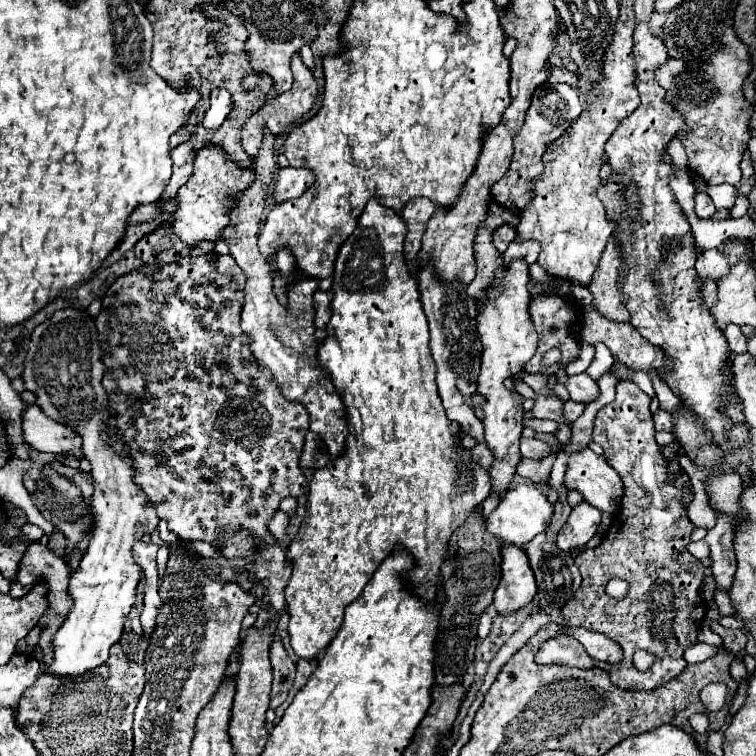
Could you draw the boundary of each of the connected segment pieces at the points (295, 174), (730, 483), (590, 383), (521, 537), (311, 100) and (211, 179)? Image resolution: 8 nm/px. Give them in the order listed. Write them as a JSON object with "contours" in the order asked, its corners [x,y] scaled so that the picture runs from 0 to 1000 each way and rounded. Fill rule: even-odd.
{"contours":[[[[372,222],[366,228],[358,262],[364,270],[393,262],[409,243],[414,243],[414,230],[406,222]]],[[[956,627],[933,638],[938,651],[938,664],[951,675],[964,680],[978,693],[978,656],[983,651],[983,635],[978,627]]],[[[763,495],[763,497],[753,497],[750,500],[750,516],[758,532],[769,532],[769,534],[779,534],[787,526],[792,526],[792,511],[790,505],[776,495]]],[[[689,640],[684,646],[676,646],[663,659],[660,669],[644,685],[644,701],[671,720],[689,722],[702,717],[713,704],[718,704],[729,690],[729,683],[731,683],[731,667],[724,661],[724,656],[708,640]]],[[[390,71],[390,74],[388,74],[388,79],[385,79],[385,93],[388,93],[388,114],[385,114],[385,119],[380,119],[380,122],[374,122],[374,124],[356,127],[356,130],[348,135],[348,140],[345,140],[335,153],[329,153],[327,161],[324,161],[321,169],[319,169],[321,196],[324,196],[324,201],[327,201],[332,209],[340,204],[340,196],[343,196],[343,190],[345,190],[345,180],[348,180],[345,172],[348,172],[348,167],[356,169],[358,177],[374,177],[382,164],[396,161],[398,156],[403,156],[403,153],[406,153],[411,146],[417,146],[417,140],[419,140],[417,132],[419,132],[422,119],[419,119],[419,111],[417,111],[417,103],[414,103],[411,93],[409,93],[409,90],[401,85],[401,79],[398,79],[398,71]]],[[[271,190],[258,204],[258,228],[253,230],[247,243],[239,246],[239,251],[237,251],[237,257],[231,262],[234,278],[224,286],[224,294],[216,294],[216,296],[221,296],[224,307],[231,310],[234,315],[239,315],[247,325],[258,325],[258,323],[263,323],[269,317],[287,317],[287,315],[292,315],[292,302],[300,296],[300,280],[308,272],[306,262],[313,259],[316,254],[321,254],[332,241],[335,241],[335,228],[329,222],[321,225],[319,220],[313,220],[313,214],[303,212],[303,206],[298,204],[298,198],[292,193]]]]}

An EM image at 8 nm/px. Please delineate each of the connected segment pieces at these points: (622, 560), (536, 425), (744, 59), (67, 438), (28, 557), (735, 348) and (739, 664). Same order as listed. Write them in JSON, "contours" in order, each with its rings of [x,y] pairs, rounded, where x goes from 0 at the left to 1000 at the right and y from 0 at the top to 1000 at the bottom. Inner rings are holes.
{"contours":[[[[821,503],[816,508],[816,521],[813,529],[803,537],[798,537],[790,550],[787,550],[787,566],[784,566],[784,585],[790,585],[798,598],[803,614],[808,614],[819,627],[827,640],[827,653],[821,661],[821,680],[819,680],[819,693],[811,693],[803,704],[798,717],[784,725],[784,728],[771,728],[763,738],[761,746],[769,754],[771,772],[745,804],[742,815],[750,820],[750,831],[776,831],[800,839],[803,844],[813,847],[824,857],[824,873],[819,878],[795,878],[798,886],[808,892],[808,902],[824,913],[866,913],[893,894],[898,894],[909,876],[903,870],[903,862],[922,852],[922,836],[927,828],[930,817],[930,799],[925,788],[925,775],[933,765],[930,759],[930,746],[911,733],[909,720],[914,717],[911,709],[917,704],[917,690],[909,685],[909,677],[903,675],[901,667],[901,646],[911,640],[911,632],[906,624],[898,624],[893,640],[882,640],[882,611],[874,603],[874,595],[866,585],[866,566],[861,556],[861,542],[858,542],[861,526],[848,519],[848,513],[835,505],[835,503]],[[821,765],[832,772],[832,780],[824,794],[813,794],[803,788],[800,775],[806,767]],[[843,860],[856,860],[866,868],[864,881],[856,889],[843,889],[837,884],[837,865]]],[[[694,550],[692,556],[694,556],[692,566],[705,566],[708,571],[726,571],[726,574],[737,571],[734,556],[713,556],[713,553],[700,553],[700,550]]],[[[959,32],[948,69],[935,82],[882,77],[880,85],[866,90],[866,106],[880,116],[880,132],[903,153],[906,172],[896,180],[909,198],[909,220],[917,230],[935,235],[938,243],[970,243],[980,238],[978,214],[993,183],[991,153],[996,138],[983,127],[983,108],[993,95],[991,63],[975,48],[967,32]]],[[[33,534],[33,542],[28,548],[28,563],[33,585],[49,595],[67,601],[94,598],[99,603],[107,603],[107,582],[102,582],[102,574],[60,550],[60,545],[49,534]]],[[[38,717],[38,722],[33,725],[30,738],[28,738],[28,743],[25,743],[22,759],[20,759],[20,765],[15,767],[15,780],[12,780],[12,786],[15,786],[17,791],[30,788],[30,786],[38,780],[38,772],[44,772],[44,767],[49,767],[49,762],[60,762],[60,767],[65,767],[65,807],[62,807],[62,812],[57,815],[60,828],[57,828],[57,823],[50,825],[54,827],[52,828],[52,831],[54,831],[52,857],[54,857],[54,862],[57,862],[57,889],[65,889],[65,881],[67,881],[67,876],[70,876],[70,841],[75,839],[78,828],[83,825],[89,810],[91,810],[97,802],[97,794],[90,782],[94,759],[94,751],[86,746],[83,738],[73,735],[73,733],[70,733],[62,722],[57,722],[54,717]]],[[[964,429],[964,431],[956,437],[956,442],[959,442],[959,447],[962,447],[962,455],[964,455],[967,466],[972,466],[972,468],[985,468],[985,466],[988,466],[985,444],[983,444],[983,439],[980,439],[978,431]]],[[[972,870],[970,876],[967,876],[967,881],[964,881],[964,889],[967,889],[967,894],[975,899],[975,902],[980,902],[983,897],[988,897],[991,894],[991,889],[985,886],[985,878],[983,878],[983,870]]]]}

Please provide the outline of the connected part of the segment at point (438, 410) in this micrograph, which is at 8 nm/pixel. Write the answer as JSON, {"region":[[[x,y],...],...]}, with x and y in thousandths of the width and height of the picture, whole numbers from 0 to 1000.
{"region":[[[493,259],[480,283],[472,291],[472,304],[456,317],[456,323],[448,328],[446,344],[443,344],[443,357],[440,357],[440,397],[438,397],[438,423],[430,431],[433,444],[422,452],[419,458],[419,479],[425,484],[427,492],[435,495],[443,516],[448,519],[454,537],[456,537],[456,553],[462,561],[462,582],[456,585],[454,601],[448,601],[435,619],[422,619],[417,622],[411,640],[409,640],[409,656],[406,656],[406,667],[403,667],[403,685],[396,696],[396,704],[390,706],[390,717],[382,720],[380,725],[380,735],[388,743],[388,759],[380,770],[377,778],[377,794],[380,794],[380,810],[382,810],[382,844],[385,844],[385,854],[390,860],[390,865],[396,870],[417,870],[425,860],[433,857],[433,852],[440,847],[440,841],[446,839],[448,828],[454,825],[454,807],[459,799],[464,799],[467,794],[472,794],[483,778],[483,772],[491,767],[493,757],[499,754],[499,749],[509,741],[509,735],[515,733],[515,728],[520,728],[522,722],[538,725],[549,741],[552,749],[549,754],[538,757],[538,767],[546,775],[549,786],[554,786],[557,791],[575,791],[578,786],[578,772],[581,772],[581,749],[589,738],[591,730],[591,714],[599,706],[599,701],[604,696],[610,696],[615,690],[615,685],[626,677],[626,672],[631,667],[636,667],[644,653],[647,653],[647,624],[636,622],[634,616],[623,619],[623,598],[607,590],[610,582],[610,566],[594,556],[589,550],[583,526],[578,521],[577,483],[567,466],[567,431],[557,407],[557,394],[554,394],[554,384],[552,384],[552,368],[541,360],[538,354],[538,344],[533,336],[533,317],[536,317],[536,291],[528,286],[525,278],[504,272],[499,267],[499,262]]]}

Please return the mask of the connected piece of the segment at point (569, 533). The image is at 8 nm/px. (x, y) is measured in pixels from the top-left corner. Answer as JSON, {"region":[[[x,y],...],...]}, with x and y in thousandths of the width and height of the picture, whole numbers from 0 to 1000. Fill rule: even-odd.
{"region":[[[774,661],[766,664],[755,675],[750,693],[739,701],[737,722],[747,730],[753,730],[761,722],[774,722],[787,709],[792,690],[795,690],[795,675]]]}

